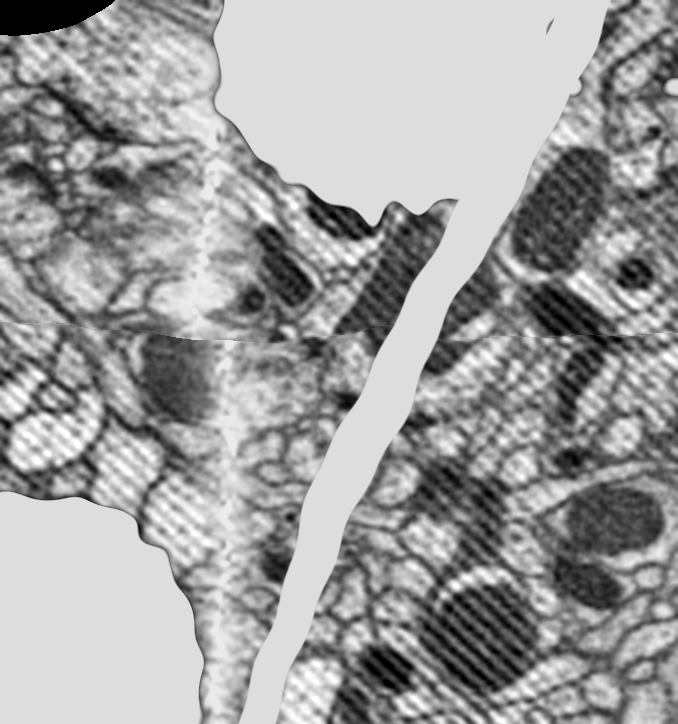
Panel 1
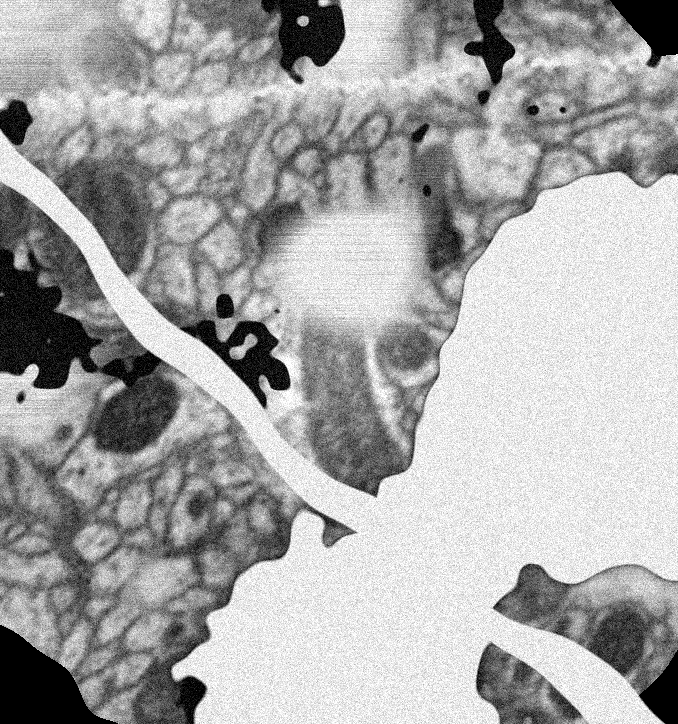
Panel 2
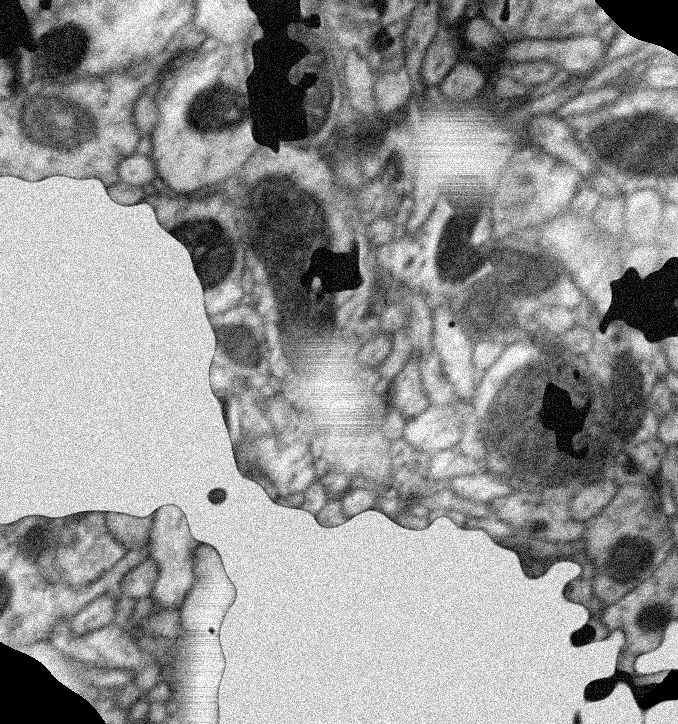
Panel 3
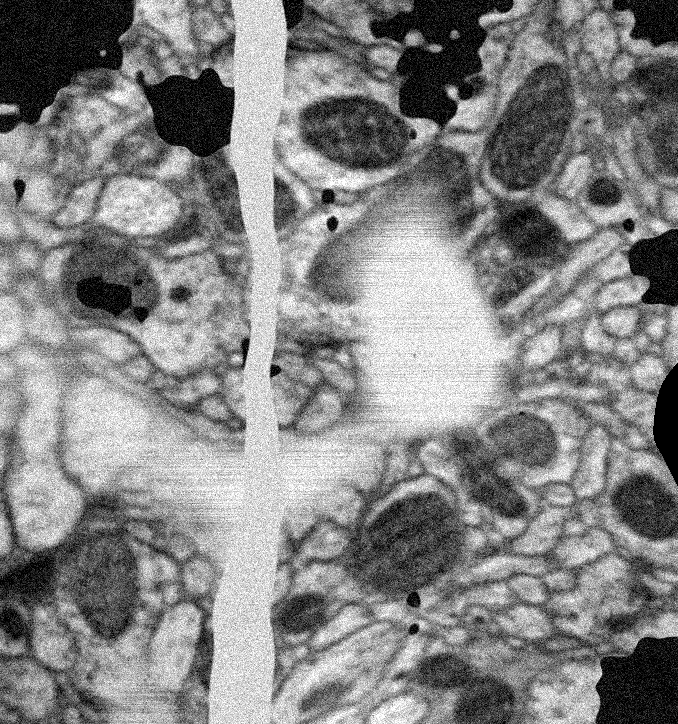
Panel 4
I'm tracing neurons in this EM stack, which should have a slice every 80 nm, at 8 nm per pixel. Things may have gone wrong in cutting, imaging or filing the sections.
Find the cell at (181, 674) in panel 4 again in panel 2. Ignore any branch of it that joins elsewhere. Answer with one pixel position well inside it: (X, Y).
(145, 4)

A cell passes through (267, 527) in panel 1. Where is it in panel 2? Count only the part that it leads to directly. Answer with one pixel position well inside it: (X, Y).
(287, 142)

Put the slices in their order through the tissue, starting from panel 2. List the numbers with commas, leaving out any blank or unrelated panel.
2, 3, 4, 1

